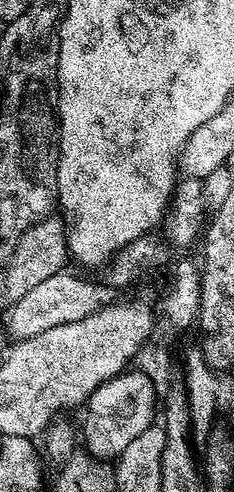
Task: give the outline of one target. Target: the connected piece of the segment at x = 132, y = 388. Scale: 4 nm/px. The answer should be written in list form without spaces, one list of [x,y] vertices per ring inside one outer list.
[[[124,370],[118,376],[109,378],[103,385],[97,386],[82,409],[84,412],[81,444],[87,455],[97,460],[114,461],[125,450],[125,446],[133,442],[133,438],[137,438],[145,429],[156,423],[156,381],[142,370],[131,371]]]

